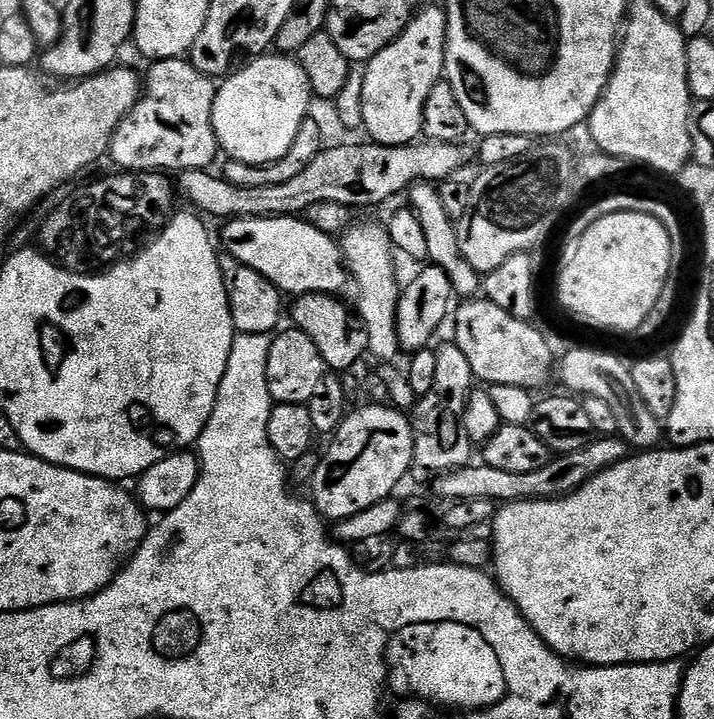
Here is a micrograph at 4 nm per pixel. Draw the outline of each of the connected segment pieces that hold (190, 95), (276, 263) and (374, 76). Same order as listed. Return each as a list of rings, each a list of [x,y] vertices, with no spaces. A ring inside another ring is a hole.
[[[191,59],[157,60],[142,80],[142,95],[136,104],[126,114],[126,118],[112,135],[110,160],[117,164],[117,169],[125,172],[154,172],[163,170],[168,174],[188,172],[192,168],[211,169],[212,163],[218,157],[218,145],[212,111],[214,98],[218,87],[217,81],[211,76],[202,74],[192,64]]]
[[[271,216],[270,218],[238,218],[231,219],[223,225],[224,248],[223,251],[229,256],[238,258],[246,266],[258,270],[262,278],[269,280],[281,293],[292,292],[293,297],[326,292],[340,294],[344,287],[349,287],[350,273],[344,259],[344,252],[335,235],[318,230],[300,216]]]
[[[424,6],[402,30],[400,36],[374,54],[363,69],[365,81],[362,85],[362,124],[368,131],[367,139],[373,144],[397,148],[403,144],[415,144],[421,139],[424,130],[424,107],[430,90],[444,76],[446,58],[446,34],[448,33],[448,13],[443,7]]]

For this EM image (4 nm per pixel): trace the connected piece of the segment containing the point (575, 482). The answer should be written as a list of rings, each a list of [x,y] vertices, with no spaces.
[[[619,435],[606,436],[592,440],[582,450],[566,452],[552,458],[540,470],[526,474],[510,473],[495,469],[485,462],[466,468],[456,468],[452,472],[442,472],[435,477],[432,488],[447,502],[467,502],[474,498],[486,498],[493,502],[513,500],[554,500],[577,492],[590,478],[602,474],[602,470],[612,468],[618,462],[628,459],[630,446]]]

